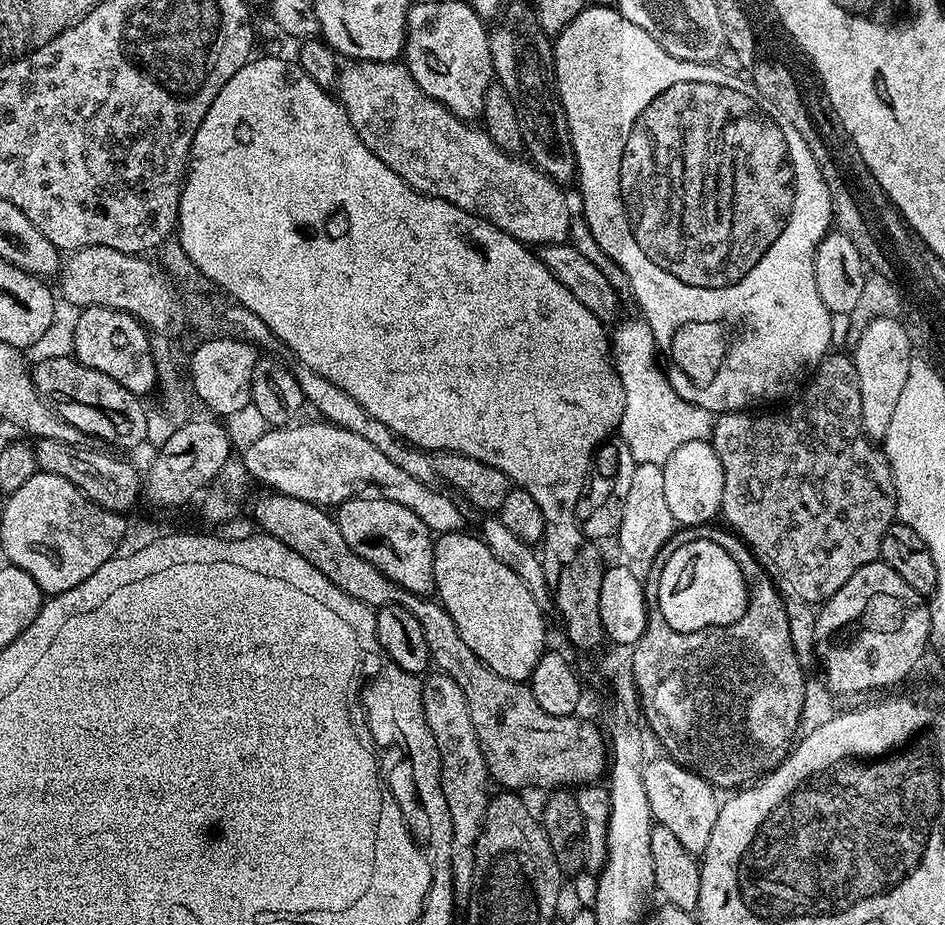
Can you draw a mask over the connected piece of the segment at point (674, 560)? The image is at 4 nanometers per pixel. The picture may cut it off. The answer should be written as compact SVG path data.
M701 538L678 544L674 554L663 561L664 576L657 579L660 616L679 632L717 628L735 624L748 608L748 587L742 578L740 564L722 550L714 538Z

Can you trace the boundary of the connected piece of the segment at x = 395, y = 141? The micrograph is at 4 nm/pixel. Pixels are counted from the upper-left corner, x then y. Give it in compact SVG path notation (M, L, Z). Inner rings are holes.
M377 60L352 62L339 69L339 76L334 85L335 95L346 110L358 138L368 149L394 174L398 174L419 192L427 196L437 196L470 214L483 220L489 220L515 240L529 246L545 244L563 244L570 236L570 222L573 213L568 212L568 200L564 197L565 189L527 159L517 158L513 153L499 148L475 123L455 116L445 104L439 104L416 85L403 63L383 64Z

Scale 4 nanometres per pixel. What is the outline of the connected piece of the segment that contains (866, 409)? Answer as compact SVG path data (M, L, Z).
M878 316L863 325L856 352L851 353L854 366L858 370L858 390L862 394L862 424L864 432L872 441L882 442L886 430L890 430L890 421L898 407L898 397L906 386L914 357L912 340L908 332L899 324L899 319L890 316Z

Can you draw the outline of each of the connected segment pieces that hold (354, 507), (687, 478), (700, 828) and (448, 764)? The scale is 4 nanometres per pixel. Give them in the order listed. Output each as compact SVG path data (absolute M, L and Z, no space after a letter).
M353 498L346 503L339 505L334 512L338 530L342 530L342 538L354 554L362 558L371 560L374 567L384 576L400 582L403 581L404 572L424 572L431 573L434 566L432 557L432 545L434 543L434 533L431 528L414 514L414 510L406 510L406 506L398 506L398 502L393 500L382 500L379 498Z
M695 440L678 446L664 465L663 482L665 499L670 514L681 527L701 527L721 511L722 493L725 490L725 474L722 473L722 462L714 450L711 441Z
M667 756L652 757L643 768L643 786L646 798L650 801L653 819L668 830L673 831L678 842L682 843L692 855L701 855L709 845L713 834L714 822L717 821L720 800L717 791L700 776L686 771L680 764Z
M443 674L429 675L423 681L422 706L426 714L426 726L438 742L438 754L443 771L443 793L446 806L450 806L452 823L452 852L450 853L450 870L452 871L452 893L456 899L457 909L467 909L474 882L474 854L480 827L486 814L490 799L488 784L490 777L474 722L470 722L470 706L466 706L466 694L454 678Z

